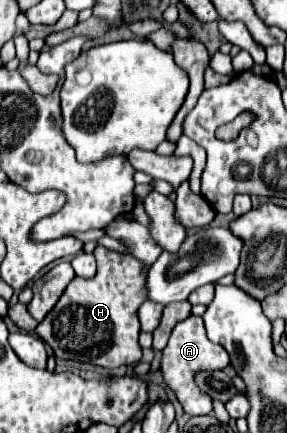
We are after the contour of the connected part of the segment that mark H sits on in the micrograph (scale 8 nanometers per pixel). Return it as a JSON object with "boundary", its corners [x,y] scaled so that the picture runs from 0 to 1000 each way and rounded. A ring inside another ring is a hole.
{"boundary":[[[362,568],[328,577],[341,628],[328,642],[258,642],[209,684],[188,716],[132,748],[125,771],[181,799],[195,827],[272,831],[355,850],[418,850],[488,836],[481,711],[509,693],[516,619],[467,591]]]}

